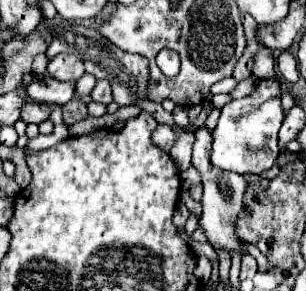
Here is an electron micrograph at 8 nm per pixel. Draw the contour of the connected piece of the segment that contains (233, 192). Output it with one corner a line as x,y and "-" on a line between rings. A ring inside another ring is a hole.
202,127
200,131
196,131
196,143
194,143
194,151
192,151
192,165
198,169
200,177
202,177
202,185
204,185
204,195
202,195
202,217
200,217
200,225
206,231
206,237
212,245
224,247
230,253
238,251
240,255
244,255
244,241
240,241
234,235
234,221
236,215
242,211
242,199
244,199
244,191
246,191
246,179
238,173
230,173
230,171
220,171
216,167
212,167
210,161
210,153
212,153
212,135
206,131
206,127

